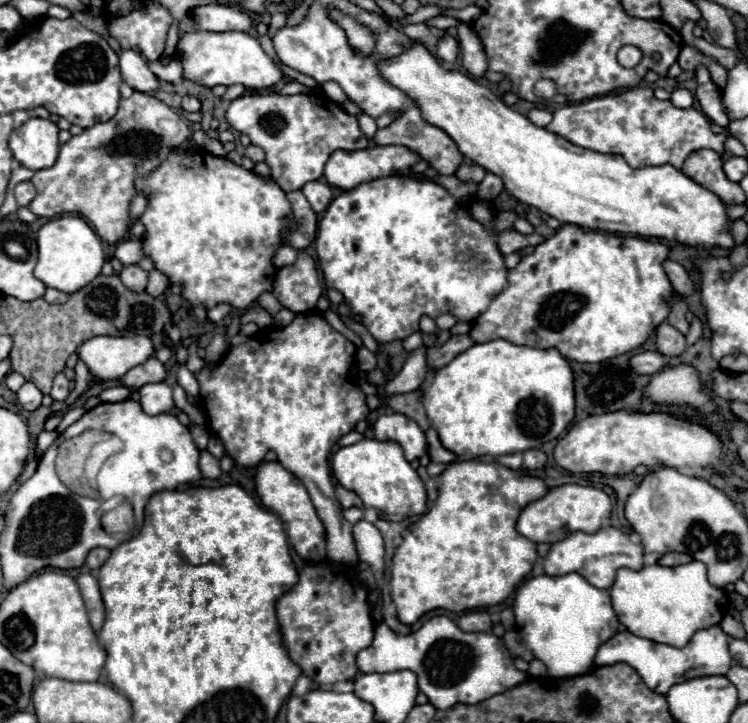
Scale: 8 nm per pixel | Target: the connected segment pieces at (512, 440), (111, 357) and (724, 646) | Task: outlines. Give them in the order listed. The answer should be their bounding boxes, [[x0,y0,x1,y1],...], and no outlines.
[[424,340,576,458],[78,336,154,380],[596,626,732,694]]

